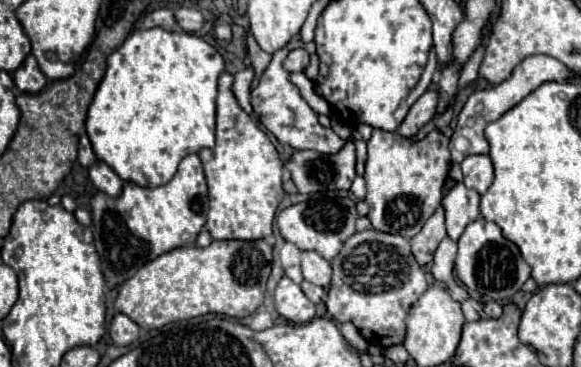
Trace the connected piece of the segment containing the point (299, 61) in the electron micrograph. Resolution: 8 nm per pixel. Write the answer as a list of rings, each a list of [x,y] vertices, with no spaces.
[[[294,48],[294,50],[290,50],[290,54],[286,56],[282,66],[288,72],[304,72],[308,68],[308,62],[310,62],[308,52],[304,48]]]

